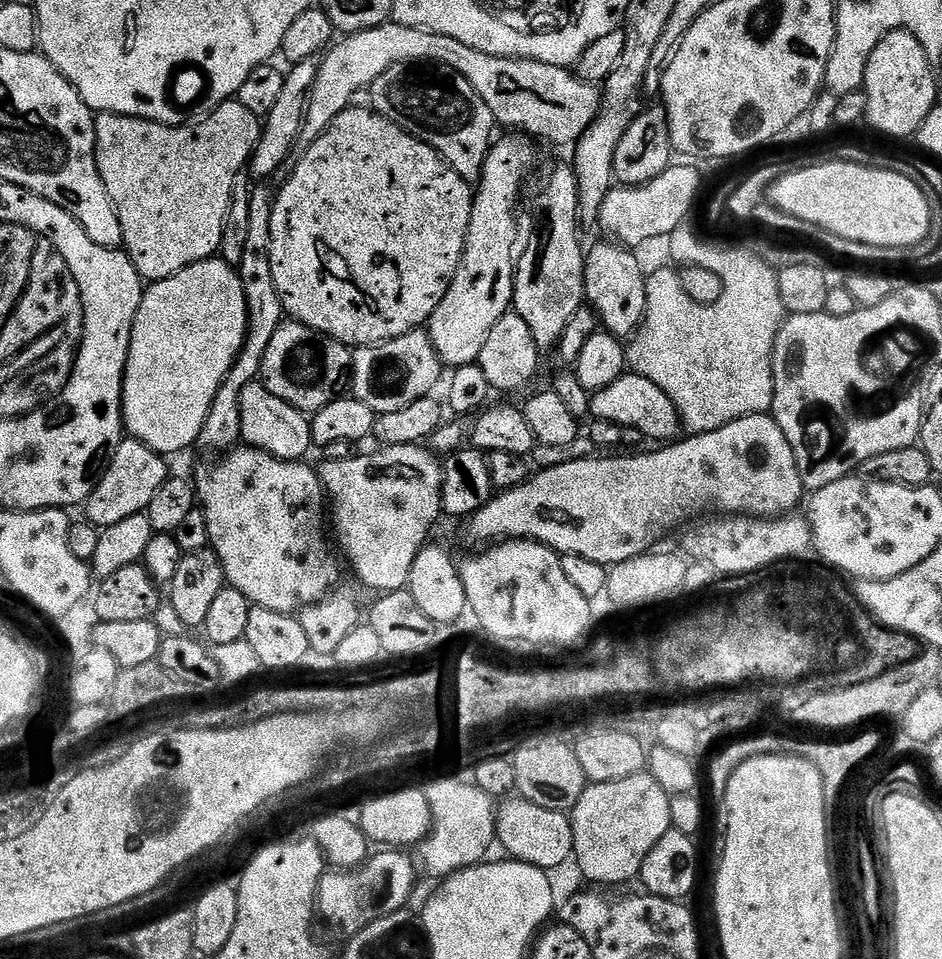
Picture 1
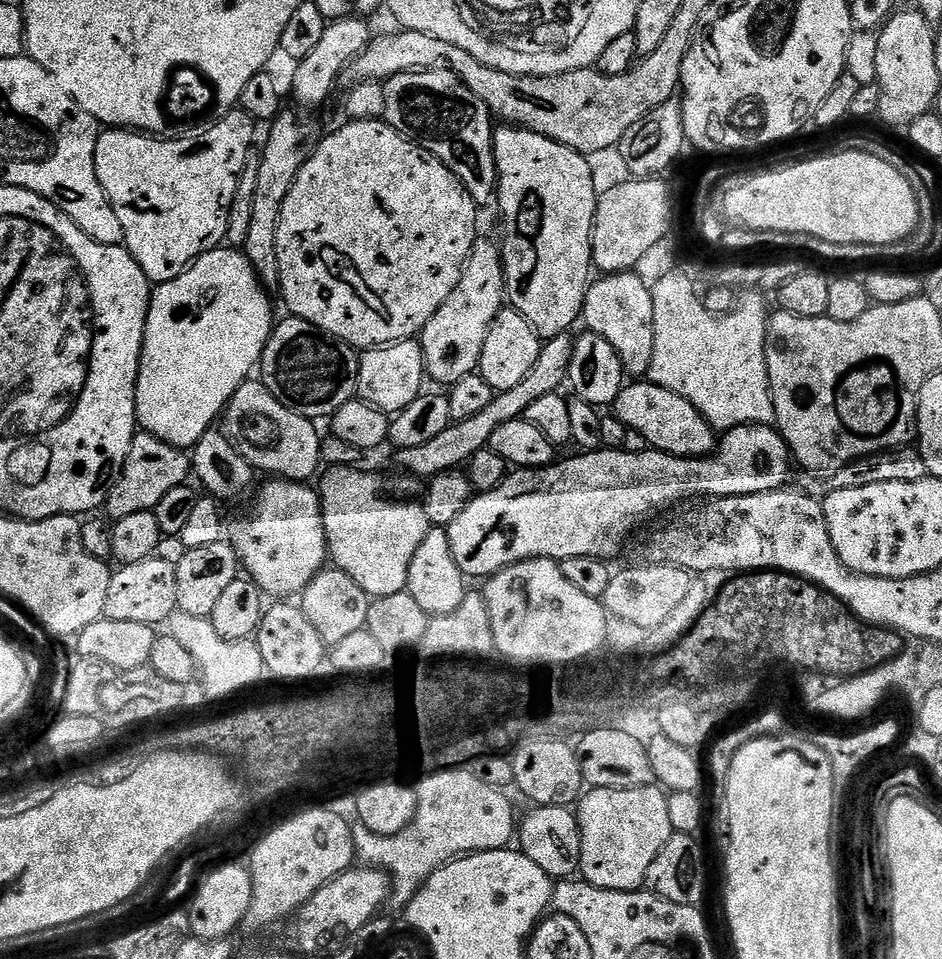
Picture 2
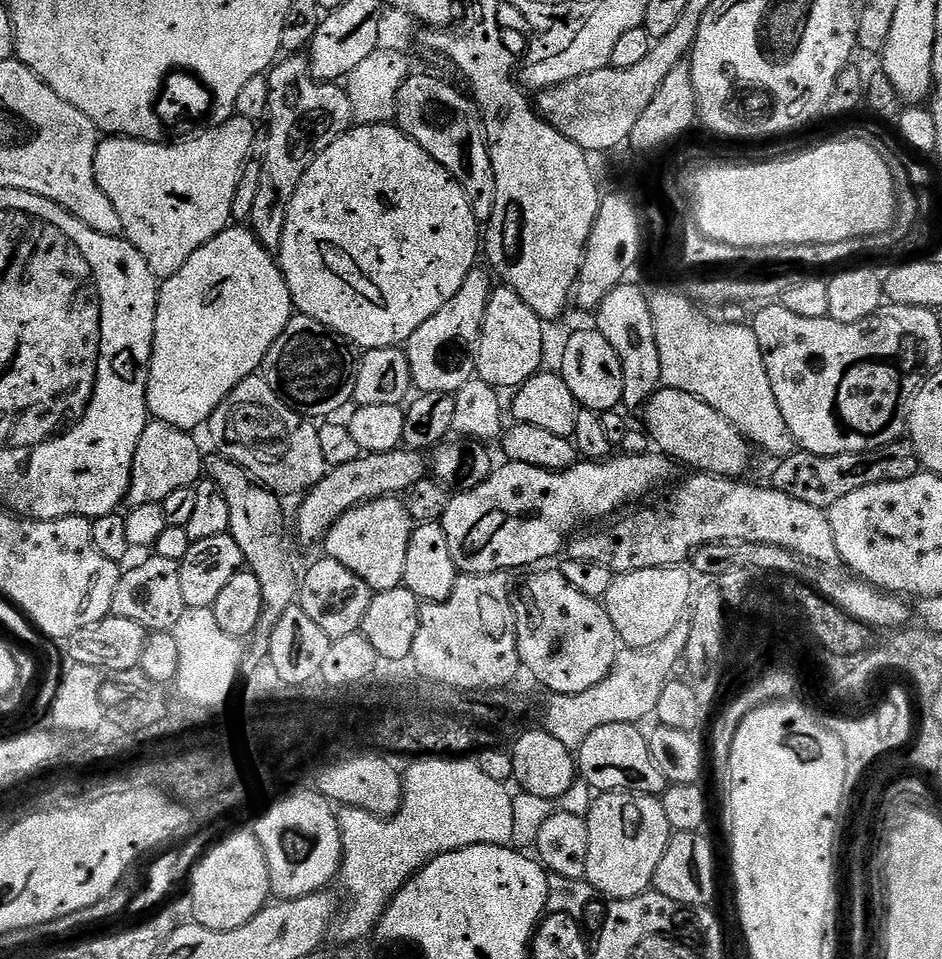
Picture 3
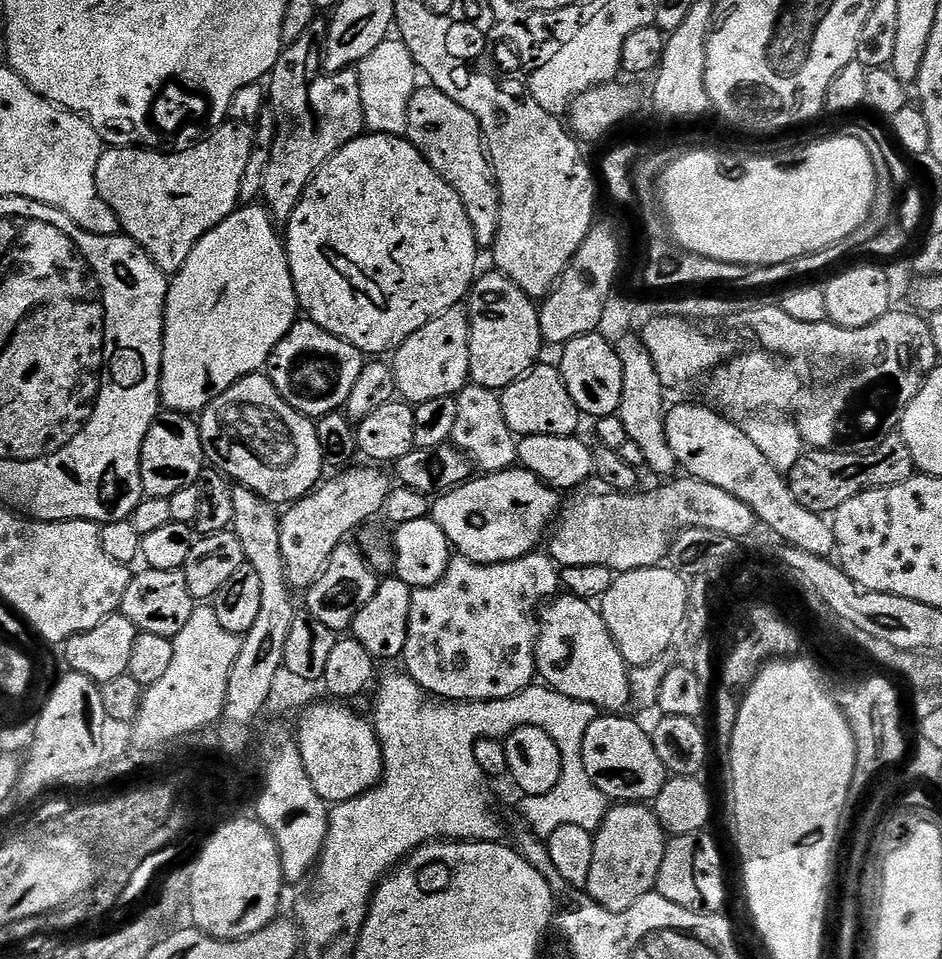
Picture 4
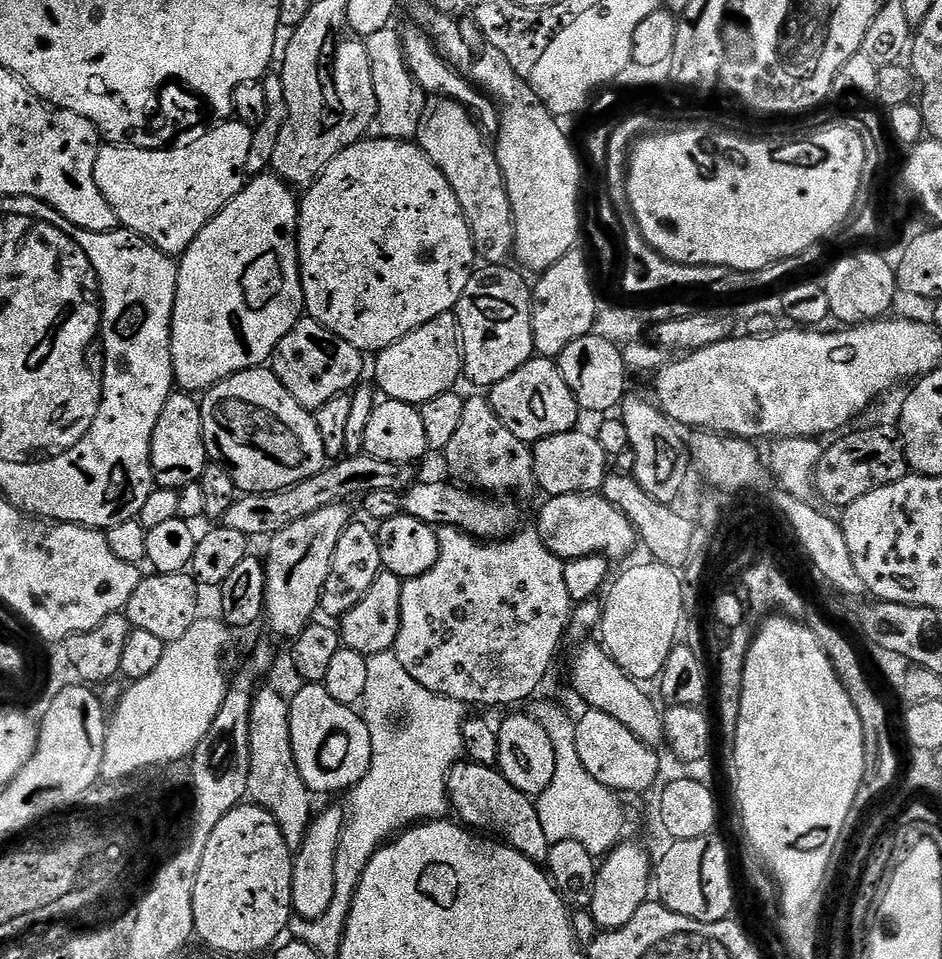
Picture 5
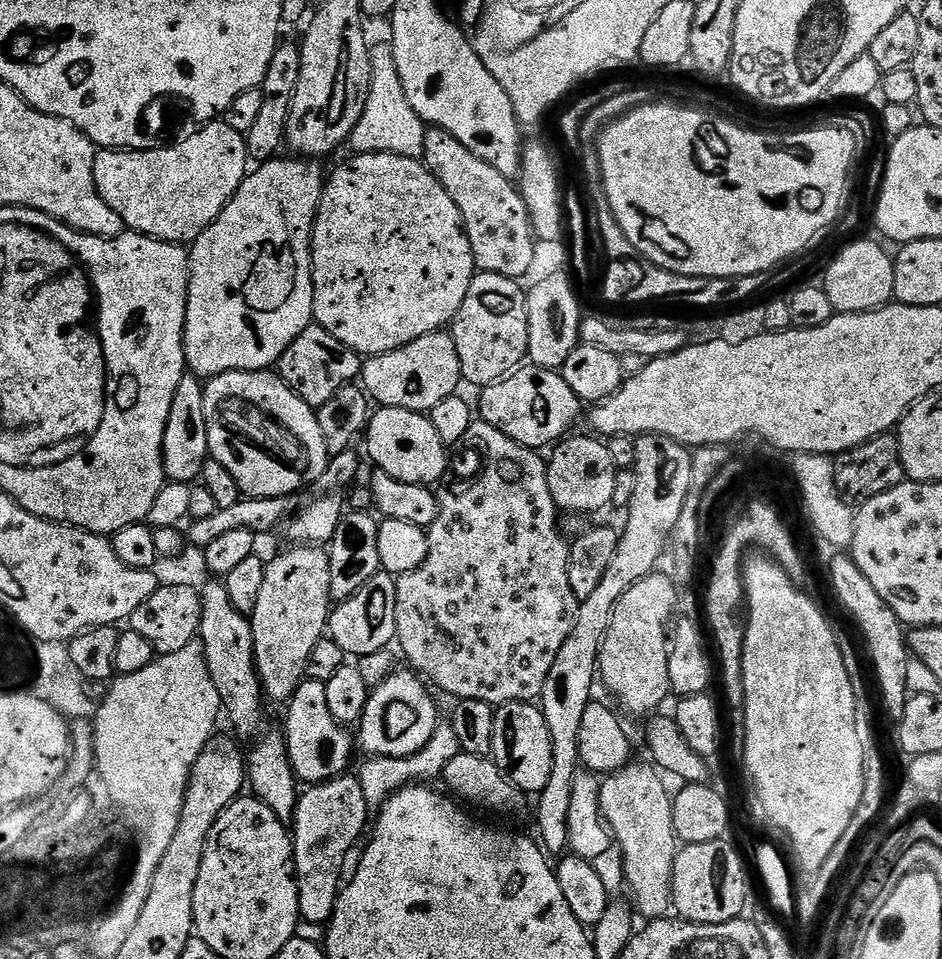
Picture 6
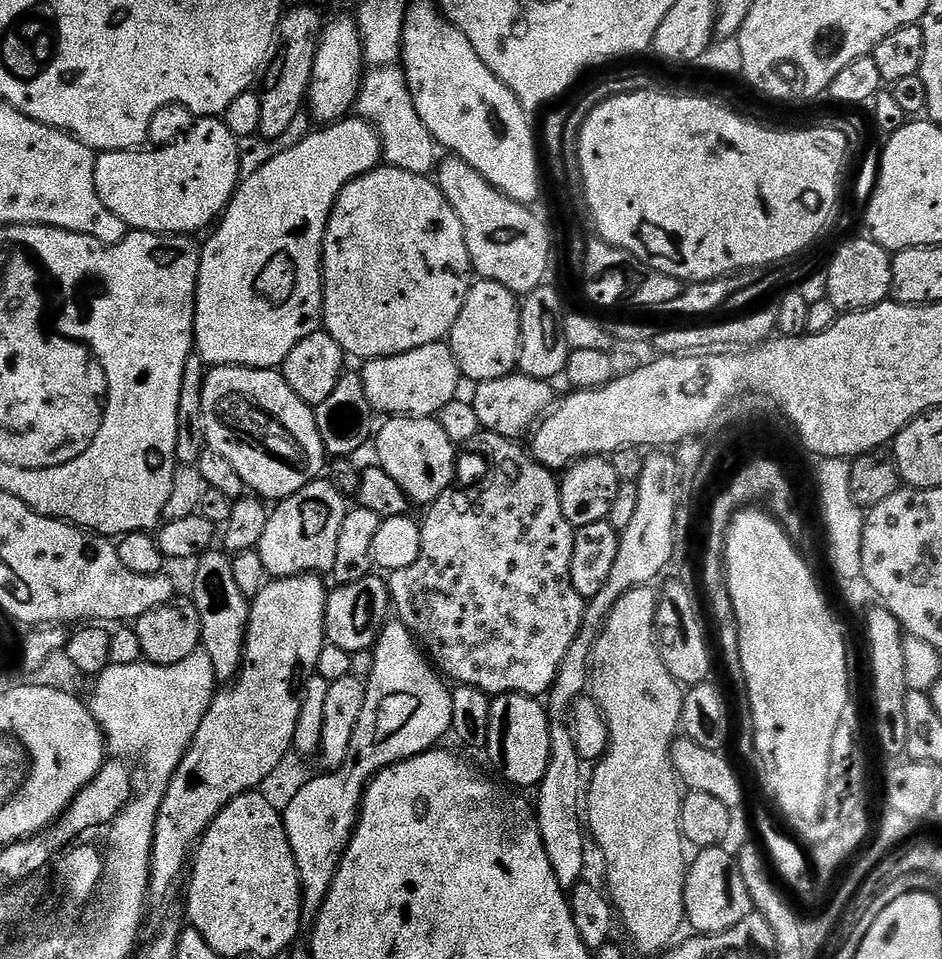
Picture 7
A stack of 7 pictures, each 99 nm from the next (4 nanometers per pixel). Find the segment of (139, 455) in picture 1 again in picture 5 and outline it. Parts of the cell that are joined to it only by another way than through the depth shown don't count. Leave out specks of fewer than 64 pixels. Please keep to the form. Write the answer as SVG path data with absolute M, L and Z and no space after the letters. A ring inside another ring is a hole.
M183 390L173 391L166 406L162 406L162 414L158 414L152 435L152 474L155 483L162 488L185 488L199 481L209 463L204 445L200 400Z

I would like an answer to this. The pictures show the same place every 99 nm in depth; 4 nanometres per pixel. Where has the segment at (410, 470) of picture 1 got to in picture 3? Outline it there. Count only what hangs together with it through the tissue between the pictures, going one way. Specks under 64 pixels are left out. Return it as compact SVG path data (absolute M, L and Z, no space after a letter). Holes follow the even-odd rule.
M379 496L377 500L368 500L356 508L351 508L346 514L342 514L342 518L338 518L338 522L334 522L334 526L324 537L322 548L328 551L325 552L327 559L342 562L342 566L346 566L346 570L353 572L358 578L362 578L362 582L366 582L366 586L370 586L373 593L394 590L401 587L404 582L406 550L410 546L413 527L403 499L394 496Z

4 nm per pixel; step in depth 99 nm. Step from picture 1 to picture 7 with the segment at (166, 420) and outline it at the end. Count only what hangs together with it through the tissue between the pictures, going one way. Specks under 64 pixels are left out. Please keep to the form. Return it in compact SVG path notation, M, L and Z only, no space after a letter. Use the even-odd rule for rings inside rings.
M345 118L335 124L321 127L320 132L312 132L305 140L297 142L293 148L272 156L253 176L245 175L241 179L237 189L232 193L232 199L228 201L228 207L219 217L218 223L211 229L212 237L200 248L200 269L198 270L198 282L196 283L196 321L194 330L195 355L200 356L208 366L235 366L238 368L275 368L283 365L284 359L310 334L314 334L321 327L324 315L324 235L328 225L328 216L332 212L334 202L338 194L352 180L356 180L362 174L371 172L381 163L381 144L377 131L367 121L361 118Z

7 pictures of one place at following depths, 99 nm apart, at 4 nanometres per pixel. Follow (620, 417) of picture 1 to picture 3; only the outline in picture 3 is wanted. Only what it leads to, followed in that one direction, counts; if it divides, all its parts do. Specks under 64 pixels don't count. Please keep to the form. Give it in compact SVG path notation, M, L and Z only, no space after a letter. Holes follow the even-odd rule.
M661 387L655 392L642 409L643 427L646 429L651 443L669 460L677 465L692 468L693 473L710 476L743 477L748 468L748 451L750 445L744 435L714 406L706 406L702 398L694 398L694 394L686 394L682 390Z

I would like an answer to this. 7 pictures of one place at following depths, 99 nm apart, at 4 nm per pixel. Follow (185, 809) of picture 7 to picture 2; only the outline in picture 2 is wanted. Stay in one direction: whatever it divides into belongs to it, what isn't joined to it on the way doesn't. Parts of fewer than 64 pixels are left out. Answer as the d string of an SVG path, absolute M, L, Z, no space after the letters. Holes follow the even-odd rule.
M568 334L543 341L538 354L538 362L534 362L530 374L526 374L526 378L522 378L522 382L518 382L518 386L505 392L495 393L490 406L486 406L481 413L474 414L474 418L457 420L449 424L446 430L442 430L442 434L430 438L430 442L424 443L423 446L399 449L395 455L397 462L404 467L401 469L417 478L431 478L467 465L472 456L478 454L478 450L488 447L490 438L494 434L494 430L498 430L498 426L506 426L506 422L521 419L524 412L530 410L530 406L534 406L534 402L538 402L538 398L546 398L546 394L560 392L565 387L570 370L573 343L573 337Z

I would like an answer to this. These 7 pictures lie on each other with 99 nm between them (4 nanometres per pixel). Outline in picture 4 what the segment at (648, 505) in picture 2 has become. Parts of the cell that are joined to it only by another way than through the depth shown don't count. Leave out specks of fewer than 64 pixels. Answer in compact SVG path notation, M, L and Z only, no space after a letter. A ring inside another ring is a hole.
M513 466L501 472L477 475L452 492L437 495L430 504L430 518L435 524L442 526L442 534L446 534L453 549L470 562L475 564L514 562L523 556L533 555L539 549L536 548L539 544L541 547L550 525L561 511L560 496L561 493L557 489L544 484L532 472Z

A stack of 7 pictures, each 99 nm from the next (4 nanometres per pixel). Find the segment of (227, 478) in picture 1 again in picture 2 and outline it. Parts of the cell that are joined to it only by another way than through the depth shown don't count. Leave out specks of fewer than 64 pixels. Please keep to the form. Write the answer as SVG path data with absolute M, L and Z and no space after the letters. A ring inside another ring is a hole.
M268 478L265 481L260 489L259 487L255 489L256 501L253 502L252 509L245 516L238 517L233 524L231 521L230 543L241 562L243 571L260 588L265 597L292 598L303 592L304 587L318 573L324 571L326 561L329 559L324 518L320 514L320 494L315 487L299 480Z

